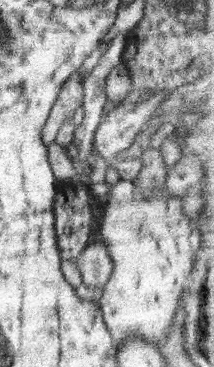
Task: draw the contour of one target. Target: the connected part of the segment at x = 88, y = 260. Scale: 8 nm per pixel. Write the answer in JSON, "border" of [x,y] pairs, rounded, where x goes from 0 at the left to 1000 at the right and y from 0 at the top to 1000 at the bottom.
{"border":[[[477,654],[407,668],[346,714],[364,719],[383,771],[421,787],[486,787],[523,752],[523,703],[500,662]]]}

